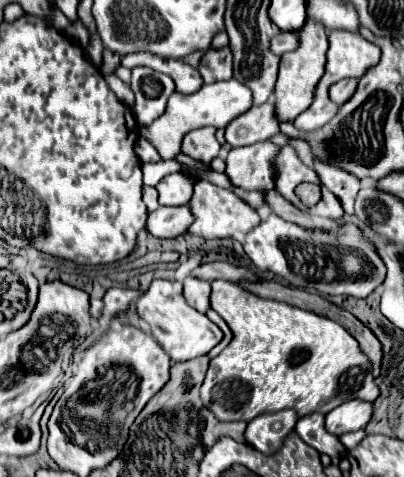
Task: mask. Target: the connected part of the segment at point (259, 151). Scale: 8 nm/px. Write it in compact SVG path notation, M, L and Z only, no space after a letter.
M257 142L251 146L231 148L227 162L227 178L235 188L243 190L271 190L273 188L273 172L271 158L277 152L277 146L271 142Z

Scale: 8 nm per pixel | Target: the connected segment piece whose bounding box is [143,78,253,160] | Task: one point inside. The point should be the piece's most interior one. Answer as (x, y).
(217, 104)

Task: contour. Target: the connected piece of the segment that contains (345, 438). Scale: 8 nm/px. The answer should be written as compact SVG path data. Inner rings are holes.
M359 430L359 432L347 432L347 434L339 436L339 440L341 440L341 444L343 444L345 448L355 448L363 438L365 438L365 430Z

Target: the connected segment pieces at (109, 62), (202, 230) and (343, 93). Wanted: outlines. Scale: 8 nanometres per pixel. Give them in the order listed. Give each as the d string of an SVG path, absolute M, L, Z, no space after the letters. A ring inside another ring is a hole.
M105 48L105 50L103 50L103 64L101 64L103 76L115 74L115 70L121 66L119 60L121 60L121 56L119 56L117 52L107 52L107 48Z
M203 180L195 184L195 192L193 192L189 206L195 216L195 222L191 224L189 232L195 236L201 236L201 238L231 238L231 234L235 234L237 230L247 234L247 232L251 232L251 228L255 228L261 222L257 210L251 208L235 192L231 192L227 188L219 188L215 184L203 182Z
M339 80L329 88L329 96L339 106L339 104L345 104L353 96L355 88L357 88L357 80Z

